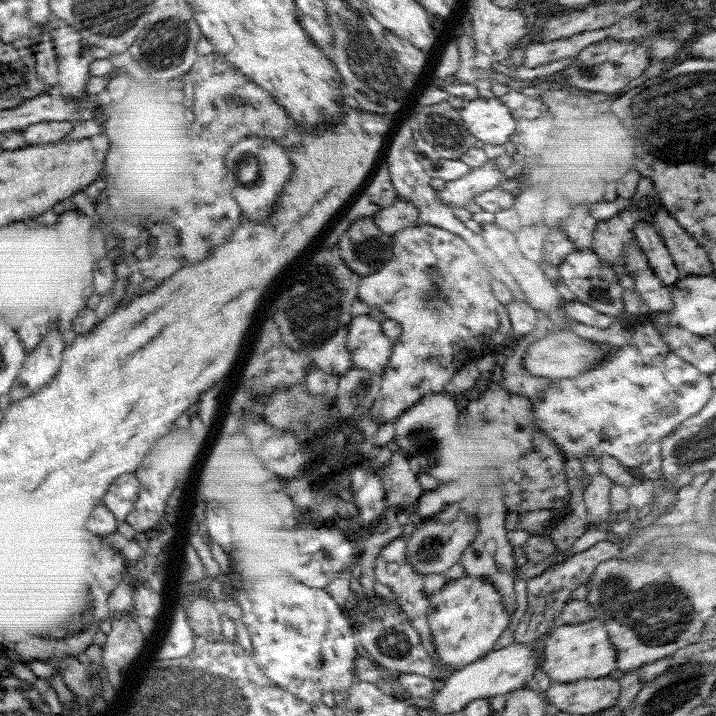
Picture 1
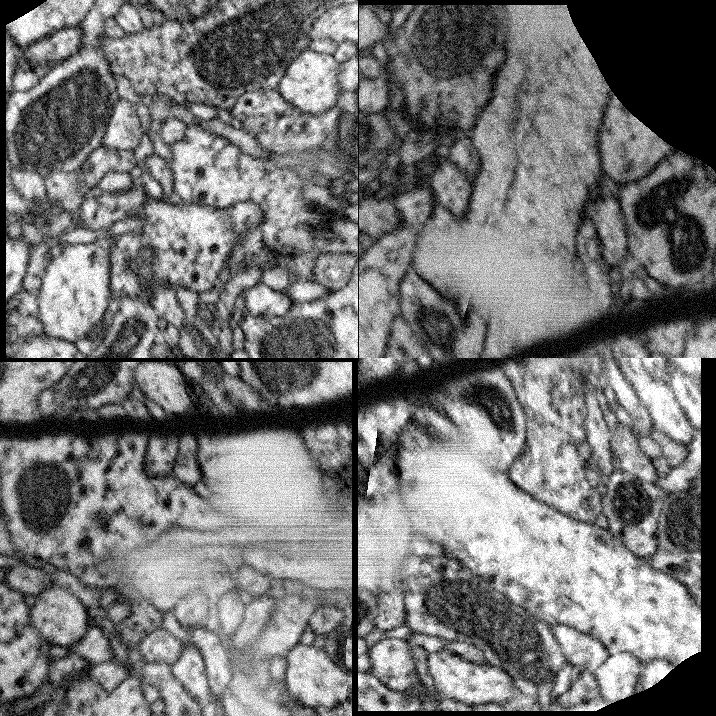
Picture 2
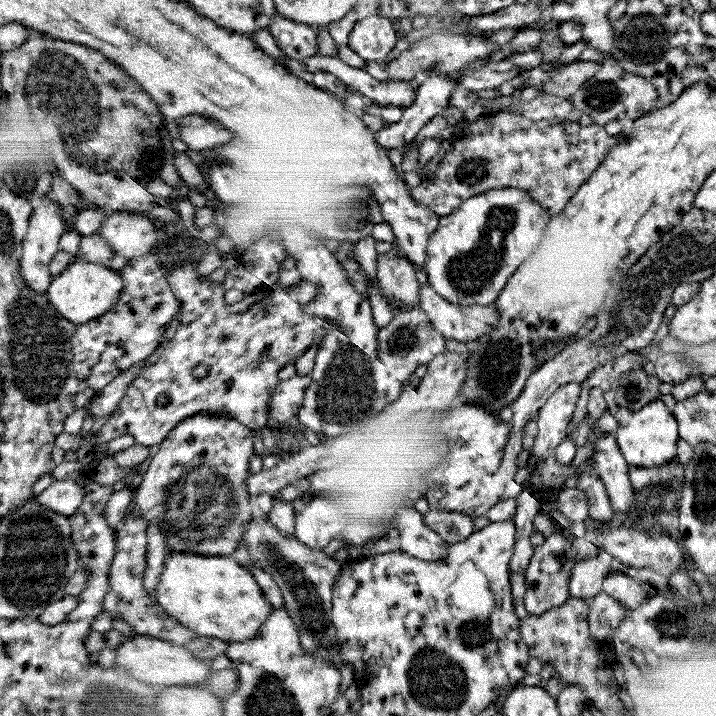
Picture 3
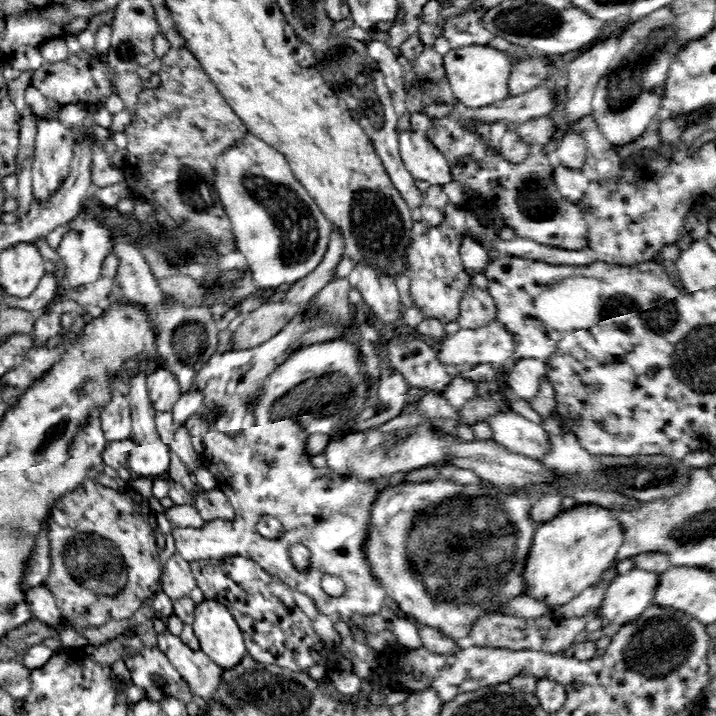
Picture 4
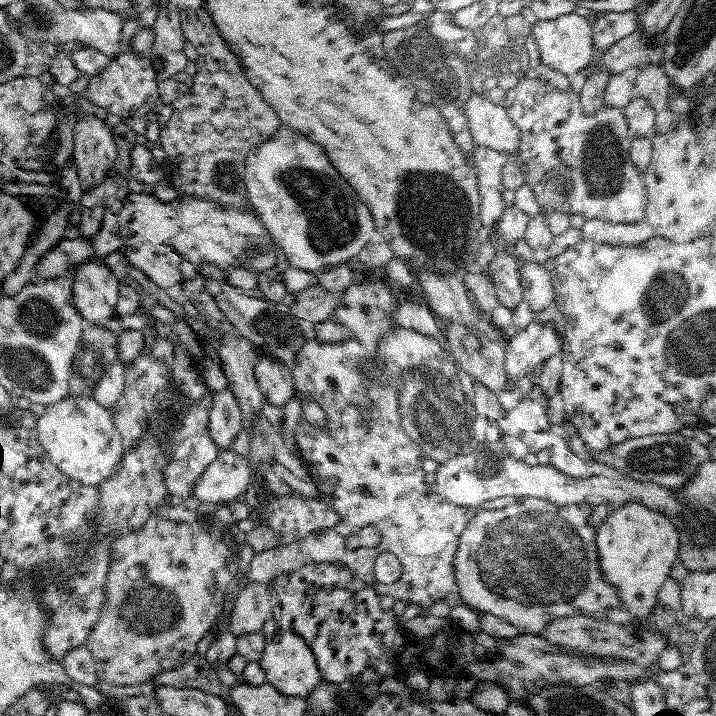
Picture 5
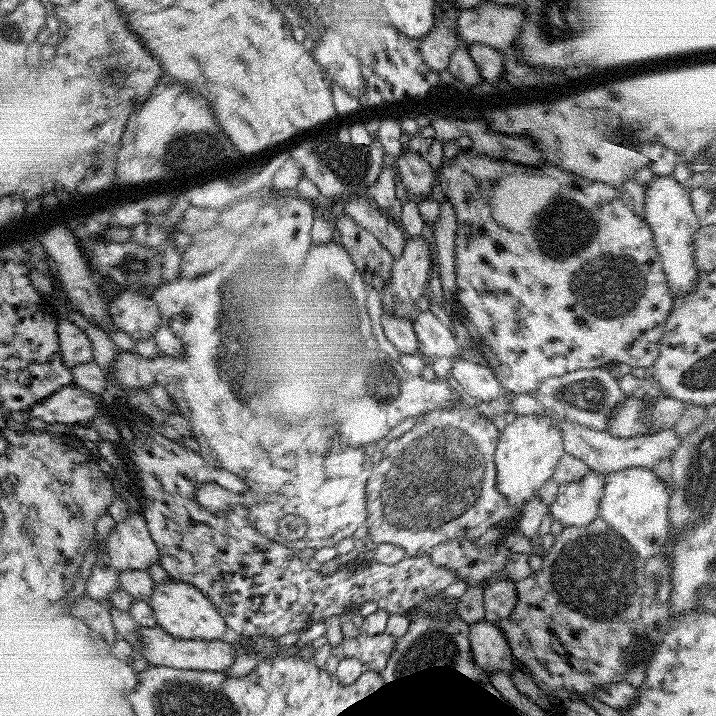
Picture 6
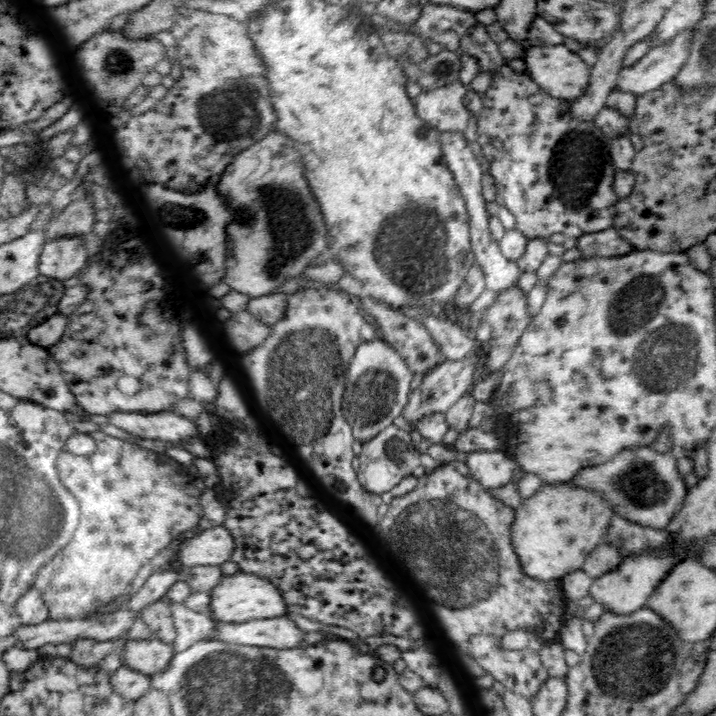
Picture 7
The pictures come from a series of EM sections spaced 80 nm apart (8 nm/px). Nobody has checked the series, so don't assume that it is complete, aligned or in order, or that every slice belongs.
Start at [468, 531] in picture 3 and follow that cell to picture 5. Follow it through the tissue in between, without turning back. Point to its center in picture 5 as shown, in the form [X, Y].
[538, 288]

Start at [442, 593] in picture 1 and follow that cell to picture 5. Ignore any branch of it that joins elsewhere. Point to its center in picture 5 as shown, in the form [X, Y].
[635, 549]

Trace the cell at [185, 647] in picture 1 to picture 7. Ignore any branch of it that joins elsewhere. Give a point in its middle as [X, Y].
[243, 598]

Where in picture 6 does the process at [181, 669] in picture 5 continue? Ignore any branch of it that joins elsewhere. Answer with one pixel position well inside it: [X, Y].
[97, 616]

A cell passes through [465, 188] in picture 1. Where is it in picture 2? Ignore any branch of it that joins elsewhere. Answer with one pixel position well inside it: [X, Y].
[278, 638]

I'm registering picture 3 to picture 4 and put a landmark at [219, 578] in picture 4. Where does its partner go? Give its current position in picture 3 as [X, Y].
[145, 286]

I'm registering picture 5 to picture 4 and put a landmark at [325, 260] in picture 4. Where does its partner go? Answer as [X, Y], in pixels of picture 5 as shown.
[367, 241]

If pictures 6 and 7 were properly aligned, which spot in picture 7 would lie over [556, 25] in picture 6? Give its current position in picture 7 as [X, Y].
[696, 68]

